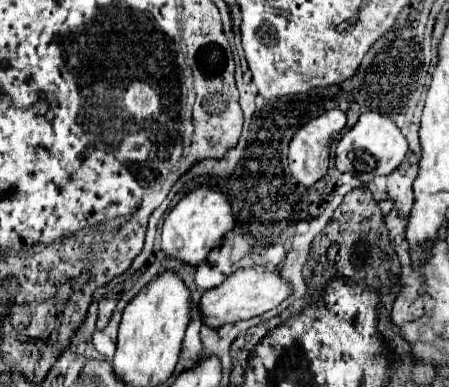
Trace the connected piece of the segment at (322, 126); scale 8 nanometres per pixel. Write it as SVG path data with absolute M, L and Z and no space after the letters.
M329 110L297 130L293 140L289 142L289 170L297 178L297 182L301 182L303 186L313 186L319 178L325 176L329 166L331 144L345 128L345 122L347 122L347 114L343 110Z

